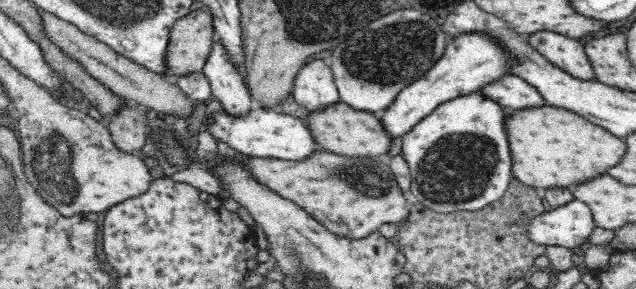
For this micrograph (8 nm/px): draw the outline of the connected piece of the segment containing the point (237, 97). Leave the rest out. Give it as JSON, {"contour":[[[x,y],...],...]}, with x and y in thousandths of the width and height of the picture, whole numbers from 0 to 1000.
{"contour":[[[338,131],[318,249],[332,287],[333,346],[344,349],[360,398],[388,398],[403,367],[381,263],[362,221],[360,190],[354,183],[354,163],[344,149],[343,131]]]}

